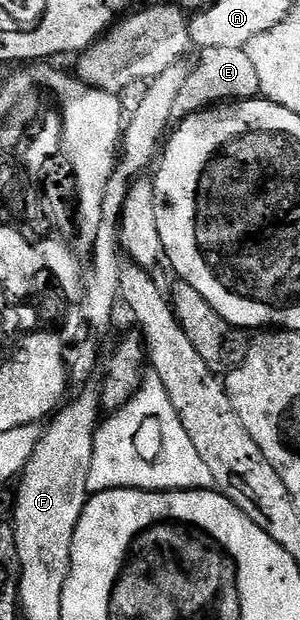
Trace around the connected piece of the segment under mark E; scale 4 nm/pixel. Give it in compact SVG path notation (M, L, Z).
M245 48L240 49L208 49L201 53L202 57L190 69L180 94L176 94L176 102L172 105L175 121L186 116L202 112L227 102L252 100L259 95L260 78L256 75L256 66L252 66L252 58L248 58Z

